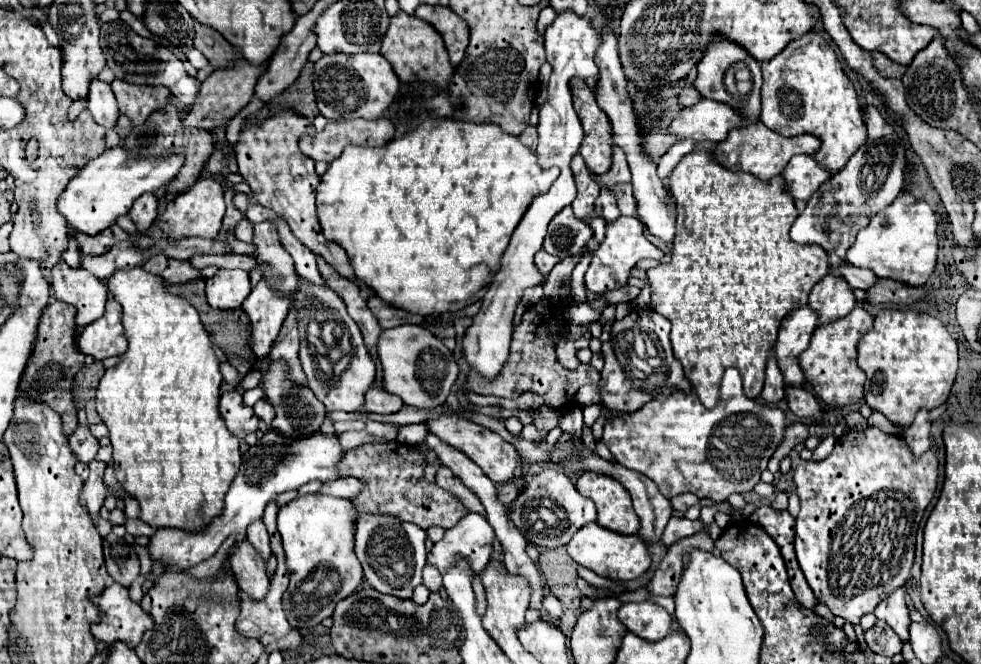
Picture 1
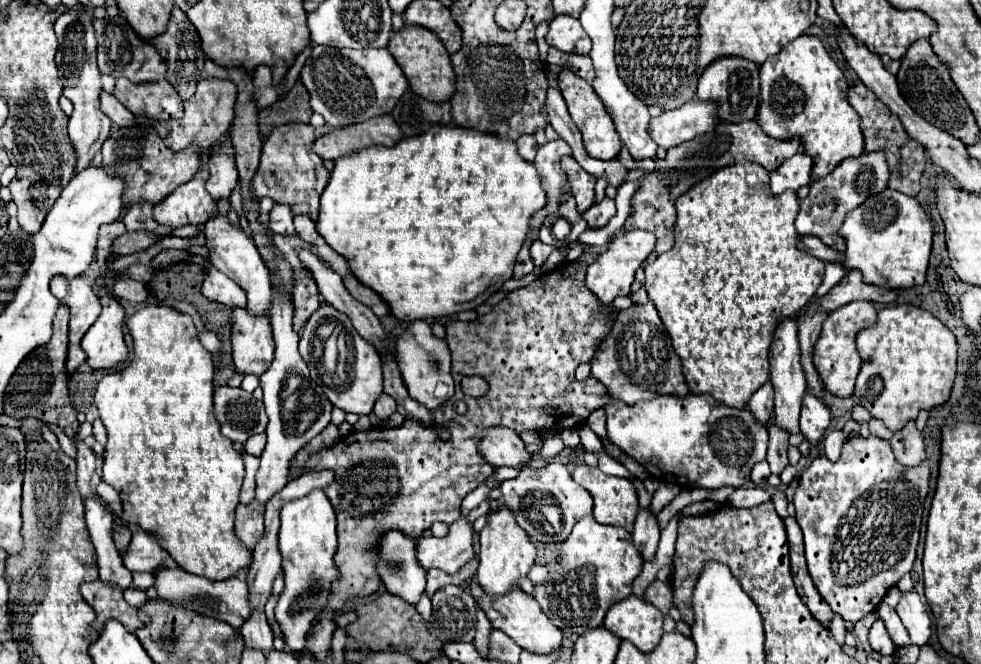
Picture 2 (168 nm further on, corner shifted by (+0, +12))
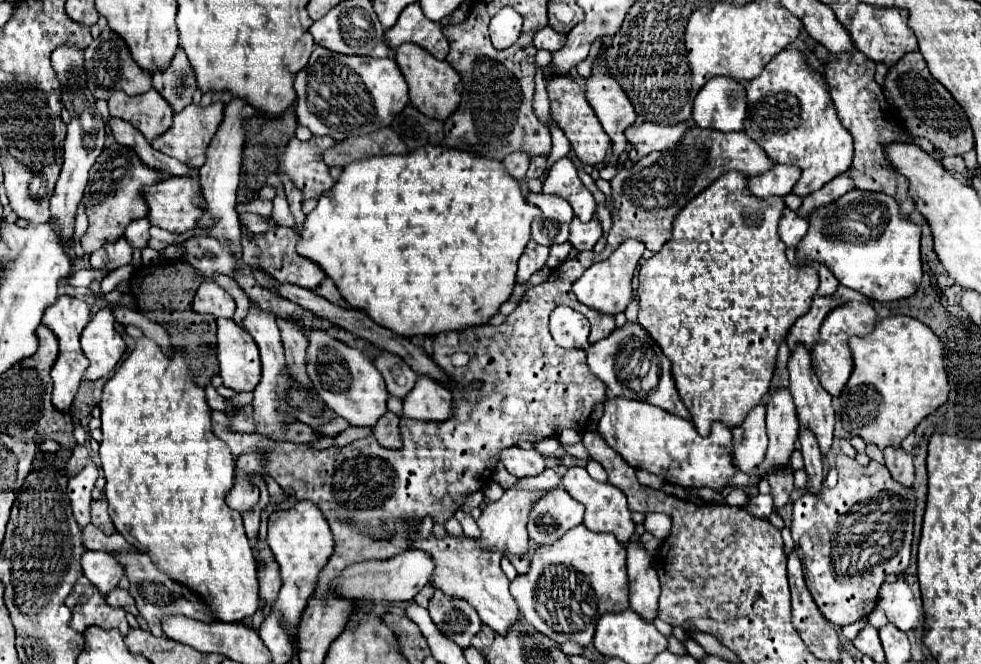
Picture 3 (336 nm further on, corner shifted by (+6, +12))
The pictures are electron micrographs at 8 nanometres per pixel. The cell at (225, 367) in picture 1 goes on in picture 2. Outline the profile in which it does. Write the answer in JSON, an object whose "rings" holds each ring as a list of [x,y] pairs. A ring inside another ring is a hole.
{"rings":[[[203,330],[203,332],[199,332],[199,340],[201,340],[201,344],[209,350],[209,352],[219,352],[219,338],[213,334],[213,332],[209,332],[209,330]]]}

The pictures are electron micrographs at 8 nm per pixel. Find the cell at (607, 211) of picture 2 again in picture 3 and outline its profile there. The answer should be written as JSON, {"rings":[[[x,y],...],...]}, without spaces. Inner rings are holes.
{"rings":[[[573,218],[569,242],[577,250],[591,250],[595,246],[595,242],[601,238],[601,234],[603,234],[603,230],[601,230],[599,218],[593,218],[589,222],[581,222],[579,218]]]}

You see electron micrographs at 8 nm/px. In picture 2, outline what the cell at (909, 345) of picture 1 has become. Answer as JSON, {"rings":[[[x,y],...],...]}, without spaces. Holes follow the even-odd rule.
{"rings":[[[911,304],[883,308],[879,312],[875,326],[865,328],[857,334],[857,352],[861,354],[861,360],[863,360],[861,372],[857,376],[855,392],[853,392],[857,398],[857,404],[869,410],[869,414],[881,420],[891,432],[899,432],[909,420],[915,420],[921,410],[931,410],[947,402],[955,380],[957,342],[953,332],[931,312]]]}

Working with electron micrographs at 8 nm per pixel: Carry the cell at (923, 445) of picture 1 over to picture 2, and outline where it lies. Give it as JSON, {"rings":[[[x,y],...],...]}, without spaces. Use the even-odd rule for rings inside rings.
{"rings":[[[907,422],[899,432],[893,434],[891,448],[897,462],[903,466],[919,466],[919,462],[925,460],[923,436],[915,428],[915,422]]]}

